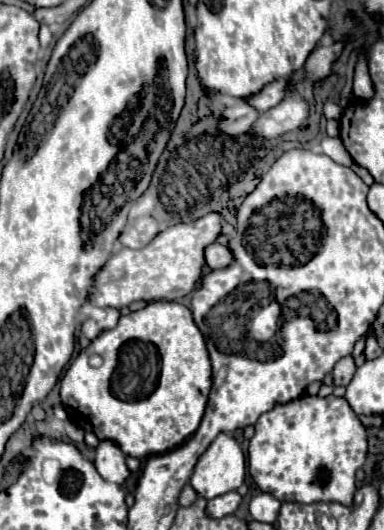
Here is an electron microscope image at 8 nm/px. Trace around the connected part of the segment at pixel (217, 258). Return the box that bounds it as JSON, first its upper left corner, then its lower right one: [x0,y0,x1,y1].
[205,244,233,270]

